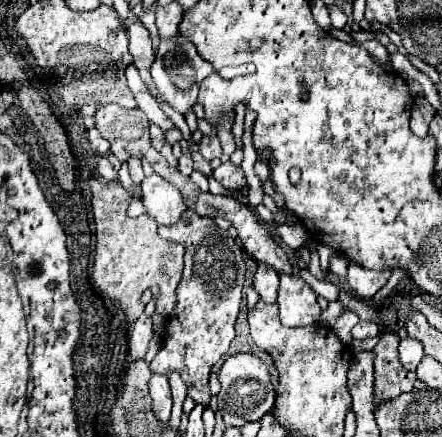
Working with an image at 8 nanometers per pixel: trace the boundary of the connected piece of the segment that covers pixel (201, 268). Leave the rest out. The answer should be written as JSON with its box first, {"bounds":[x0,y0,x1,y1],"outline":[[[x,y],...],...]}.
{"bounds":[151,210,245,406],"outline":[[[187,210],[173,226],[159,226],[161,238],[173,240],[187,248],[185,270],[177,288],[177,306],[167,322],[167,334],[163,336],[163,348],[151,362],[151,372],[169,374],[179,372],[189,388],[189,396],[207,406],[211,400],[209,374],[215,362],[227,352],[235,338],[235,320],[241,306],[245,262],[239,244],[221,230],[213,218],[199,216],[195,210]]]}

